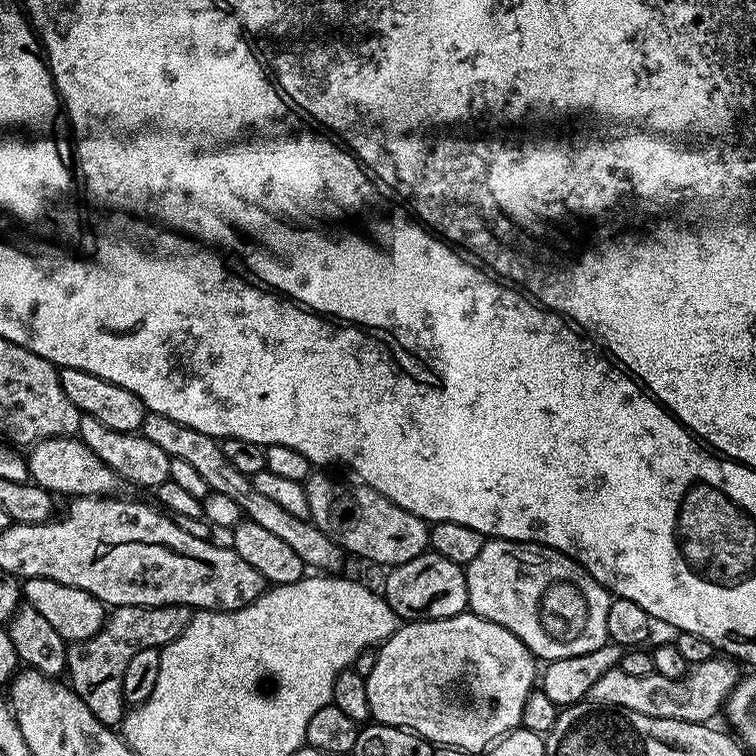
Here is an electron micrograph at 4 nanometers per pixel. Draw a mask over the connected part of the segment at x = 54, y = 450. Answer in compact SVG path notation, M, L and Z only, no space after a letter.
M59 436L41 440L27 453L26 459L31 483L53 494L61 492L67 498L111 496L122 484L116 472L110 470L110 466L106 466L106 462L102 462L102 458L98 458L98 454L94 454L94 450L90 450L79 438Z

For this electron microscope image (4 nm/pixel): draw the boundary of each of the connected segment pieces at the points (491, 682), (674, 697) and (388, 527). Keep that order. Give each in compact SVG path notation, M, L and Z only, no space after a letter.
M465 610L459 612L457 616L442 618L441 620L413 620L401 623L400 629L394 635L389 636L383 644L379 645L376 654L376 661L373 662L372 669L366 672L366 698L370 698L371 719L377 724L406 728L409 732L415 732L417 736L421 736L423 740L427 740L433 746L460 748L465 754L483 753L485 748L491 748L500 737L521 727L523 707L526 706L528 696L531 695L538 684L538 660L537 657L533 656L532 651L517 636L510 634L510 630L506 630L486 618L477 616L471 610Z
M715 656L695 665L683 679L670 679L656 673L644 677L631 676L617 666L607 671L602 678L598 678L588 691L587 699L593 704L630 709L636 713L646 714L648 717L670 718L676 721L688 721L691 724L709 723L713 719L712 716L721 711L723 703L740 681L742 675L742 668L740 668L741 665L731 657Z
M319 474L309 476L304 489L306 498L310 501L311 523L327 534L335 544L339 544L345 553L352 555L353 552L354 555L361 556L364 560L373 560L376 564L395 566L402 562L410 562L410 558L418 558L422 553L429 551L429 525L421 516L410 514L410 510L390 502L390 498L378 494L373 488L359 487L355 488L352 484L331 484L330 481L323 480Z

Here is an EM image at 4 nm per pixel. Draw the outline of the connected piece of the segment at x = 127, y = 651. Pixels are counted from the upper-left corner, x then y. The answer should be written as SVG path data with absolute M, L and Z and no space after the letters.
M184 604L113 607L107 613L105 622L98 630L98 634L68 644L66 676L70 681L70 687L73 692L78 694L78 698L82 698L82 702L86 702L86 706L90 706L90 714L94 714L94 718L98 718L98 722L116 726L123 721L126 715L126 703L123 696L123 674L126 671L126 666L130 663L130 658L134 658L139 651L147 648L161 649L174 638L178 638L182 634L182 630L186 630L186 626L192 621L193 615L193 609L187 608Z

